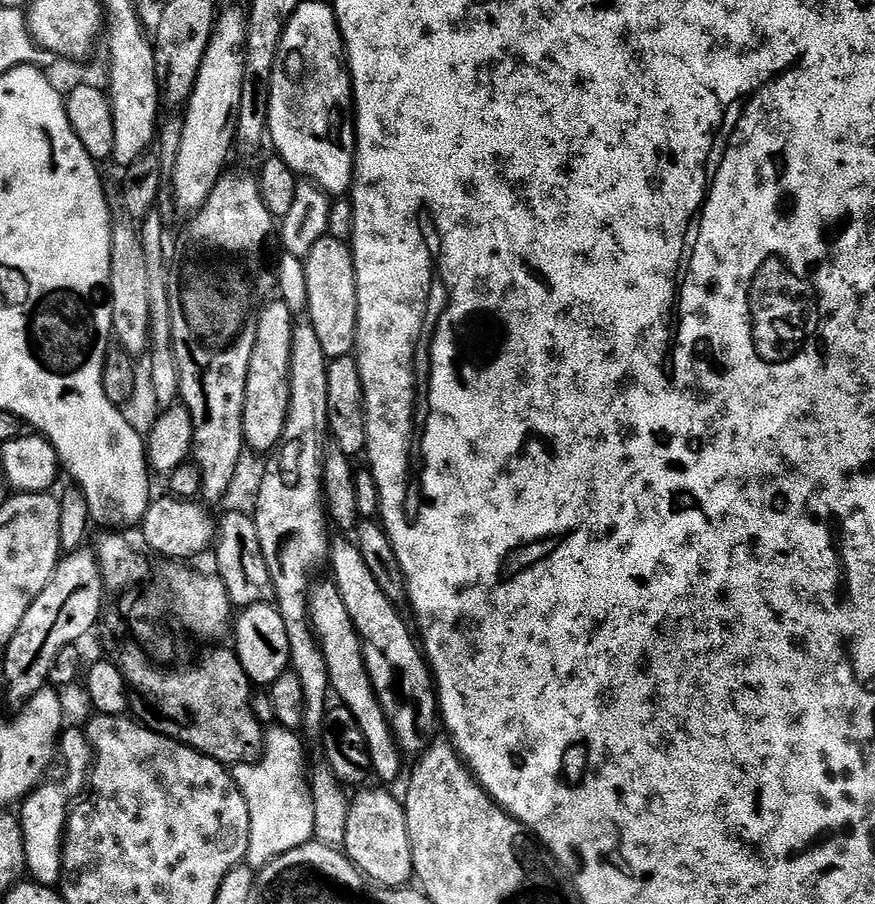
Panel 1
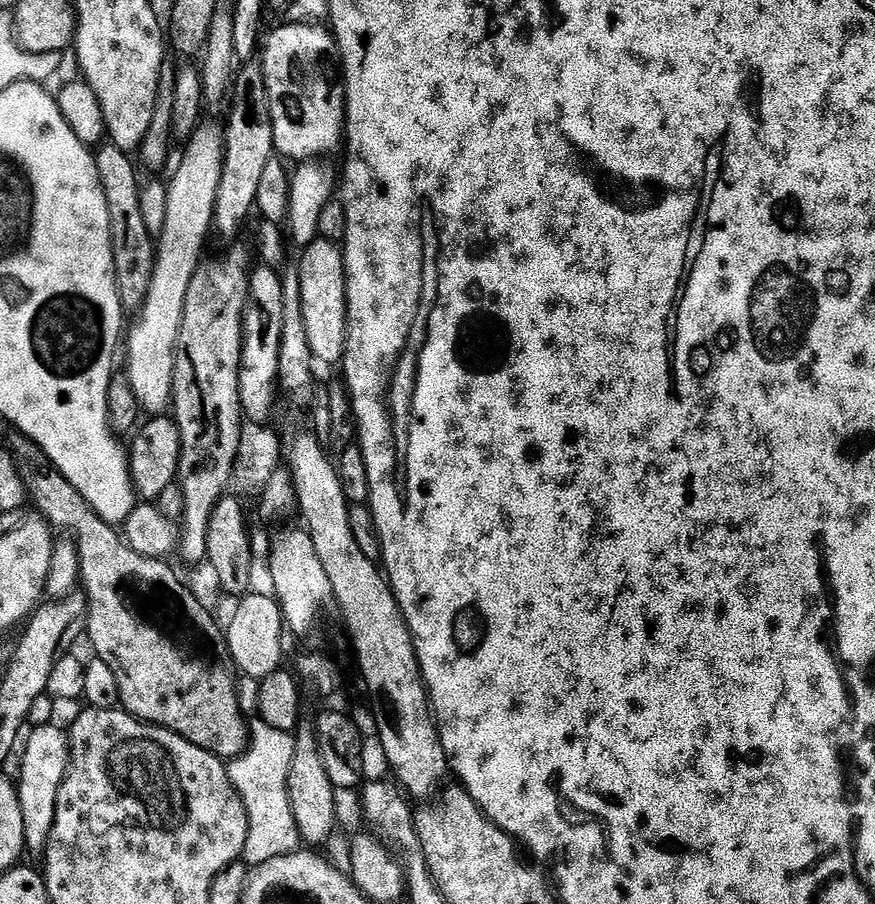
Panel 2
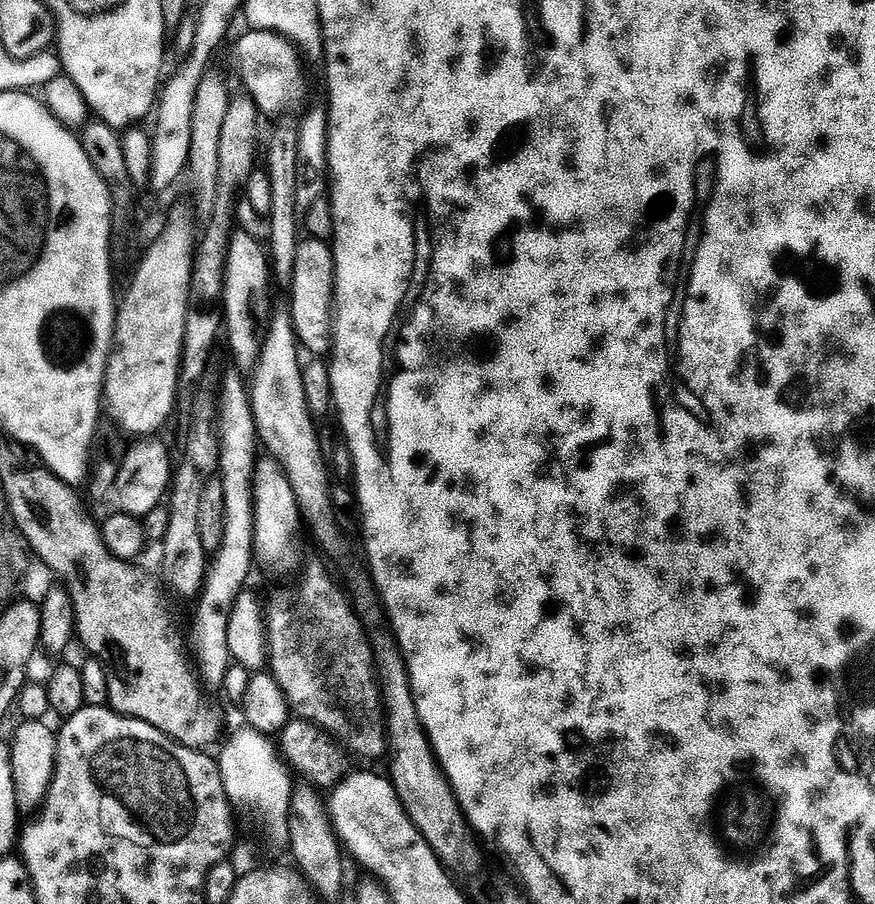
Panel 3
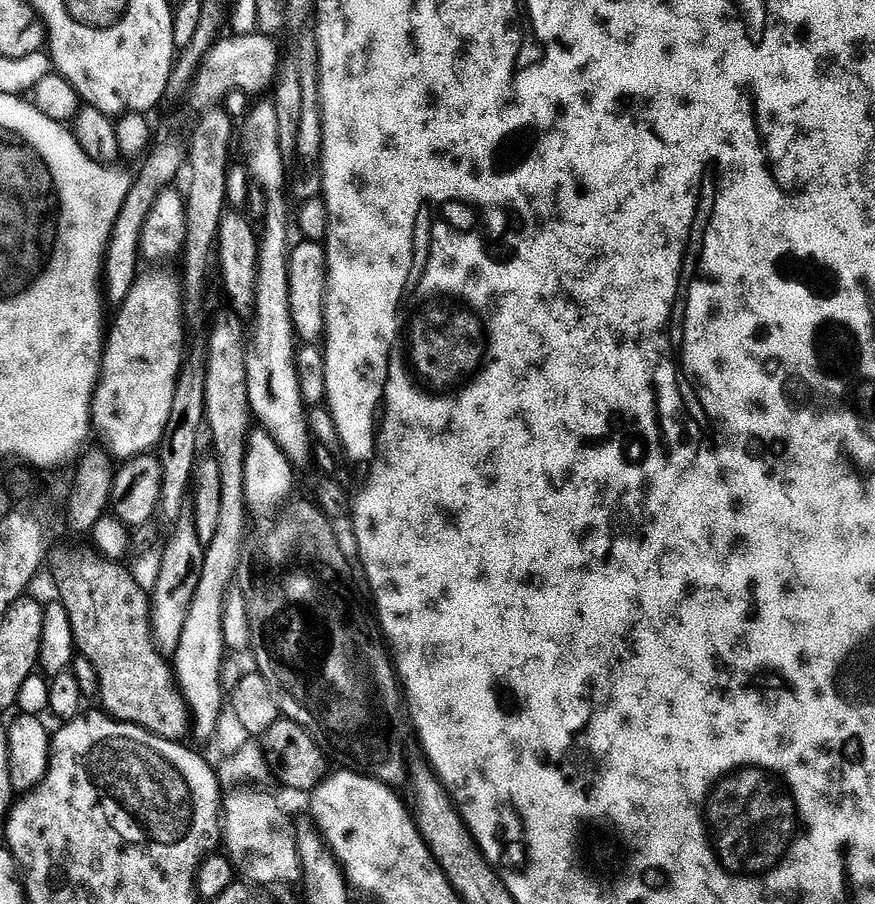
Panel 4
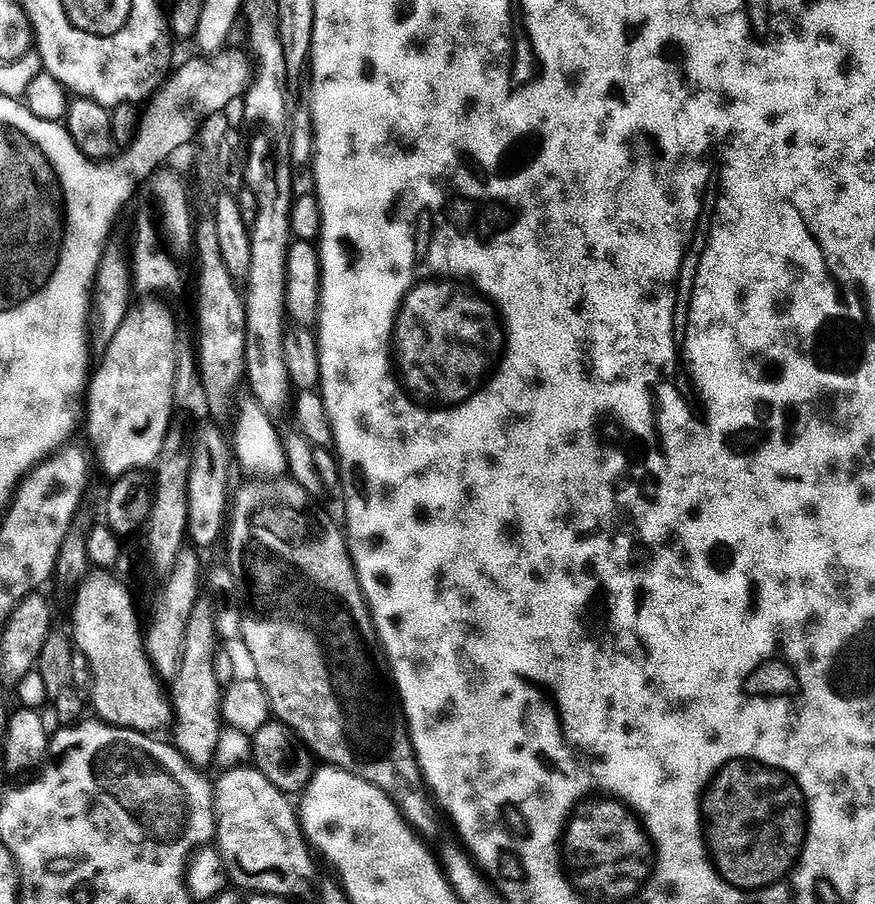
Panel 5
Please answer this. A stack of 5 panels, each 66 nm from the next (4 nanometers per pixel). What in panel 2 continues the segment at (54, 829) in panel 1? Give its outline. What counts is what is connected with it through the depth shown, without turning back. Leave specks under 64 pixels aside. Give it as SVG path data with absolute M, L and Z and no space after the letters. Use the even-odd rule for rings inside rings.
M49 722L41 723L28 736L28 745L24 748L24 761L20 764L18 791L22 806L24 823L24 847L29 853L43 853L48 845L50 830L54 826L56 799L60 783L68 775L68 761L72 759L70 736L67 731L55 729Z

